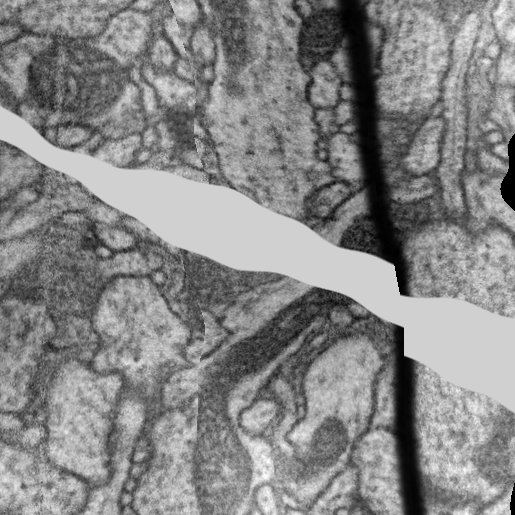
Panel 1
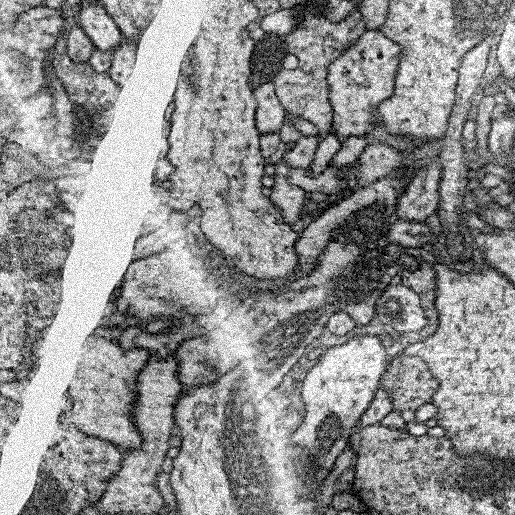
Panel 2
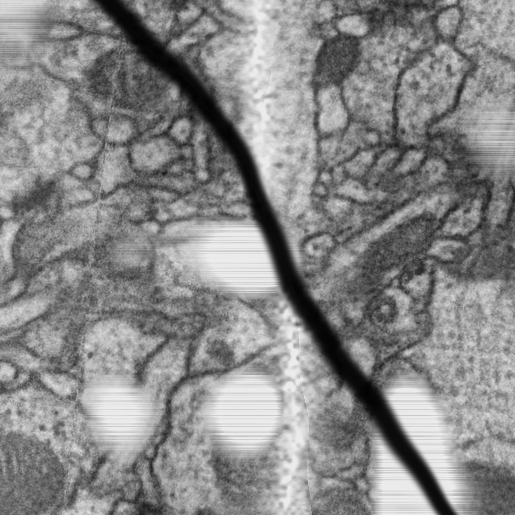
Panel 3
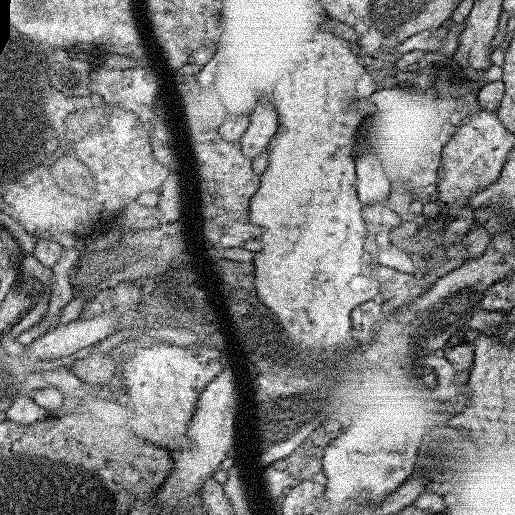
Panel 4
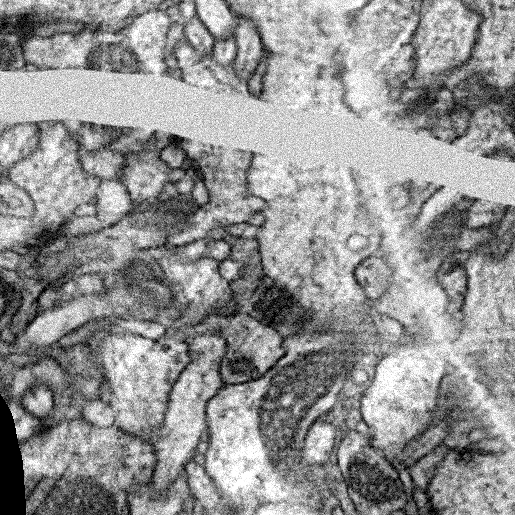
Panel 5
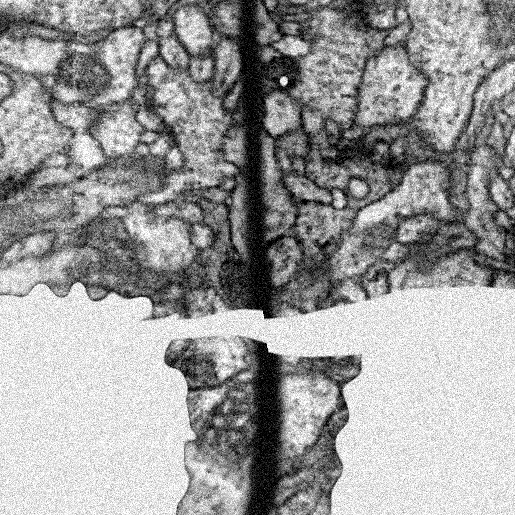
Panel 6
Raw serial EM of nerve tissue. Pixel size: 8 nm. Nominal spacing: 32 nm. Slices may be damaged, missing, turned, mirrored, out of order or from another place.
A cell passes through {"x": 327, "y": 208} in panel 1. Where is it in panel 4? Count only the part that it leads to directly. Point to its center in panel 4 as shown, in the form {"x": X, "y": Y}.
{"x": 366, "y": 319}

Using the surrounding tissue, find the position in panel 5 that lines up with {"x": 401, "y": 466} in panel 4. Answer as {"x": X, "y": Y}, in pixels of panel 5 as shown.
{"x": 426, "y": 409}

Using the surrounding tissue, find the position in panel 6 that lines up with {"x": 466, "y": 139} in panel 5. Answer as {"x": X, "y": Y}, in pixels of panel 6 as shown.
{"x": 398, "y": 195}

